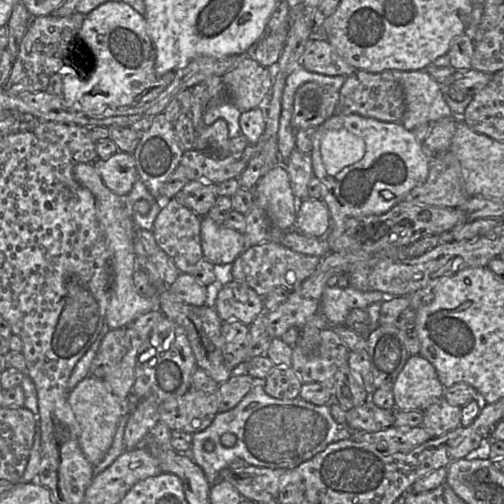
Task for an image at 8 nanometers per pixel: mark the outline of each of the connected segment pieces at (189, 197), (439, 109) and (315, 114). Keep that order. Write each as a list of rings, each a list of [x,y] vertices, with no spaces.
[[[189,181],[173,198],[199,217],[206,216],[218,198],[217,184],[206,181]]]
[[[425,70],[391,71],[404,89],[406,111],[401,123],[407,130],[453,117],[444,99],[442,86]]]
[[[316,82],[302,84],[295,93],[291,125],[295,131],[317,128],[335,115],[340,91]]]

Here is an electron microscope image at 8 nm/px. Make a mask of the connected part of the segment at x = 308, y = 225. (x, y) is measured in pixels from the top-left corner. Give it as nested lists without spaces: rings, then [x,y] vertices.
[[[322,199],[298,200],[295,228],[308,236],[321,237],[331,229],[331,217]]]

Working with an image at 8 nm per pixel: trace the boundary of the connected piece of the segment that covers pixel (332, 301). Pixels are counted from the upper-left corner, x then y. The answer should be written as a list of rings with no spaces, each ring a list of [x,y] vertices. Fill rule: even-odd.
[[[327,286],[324,288],[322,298],[321,298],[321,308],[320,312],[326,317],[327,321],[332,325],[332,326],[338,326],[338,325],[345,325],[345,320],[349,312],[354,309],[354,308],[360,308],[360,309],[366,309],[369,305],[376,303],[378,301],[384,300],[386,296],[391,296],[391,295],[385,295],[384,293],[380,291],[360,291],[352,286],[349,286],[347,288],[340,288],[338,286]]]

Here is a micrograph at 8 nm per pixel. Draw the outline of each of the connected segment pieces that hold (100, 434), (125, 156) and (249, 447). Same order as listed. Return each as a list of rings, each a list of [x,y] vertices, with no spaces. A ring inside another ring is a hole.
[[[88,375],[68,393],[68,403],[80,427],[79,445],[86,459],[98,465],[112,445],[125,405],[110,391],[103,379]]]
[[[117,151],[106,160],[97,158],[94,167],[104,184],[115,194],[125,197],[138,179],[133,154]]]
[[[257,381],[234,408],[218,412],[207,428],[193,434],[189,456],[203,469],[212,486],[220,480],[221,470],[229,468],[236,458],[256,467],[296,468],[324,451],[329,444],[339,441],[341,427],[332,417],[330,405],[315,405],[300,397],[277,399],[265,392],[263,381]],[[225,433],[235,435],[233,446],[222,444],[221,437]],[[208,440],[214,443],[212,451],[204,449],[204,443]]]

